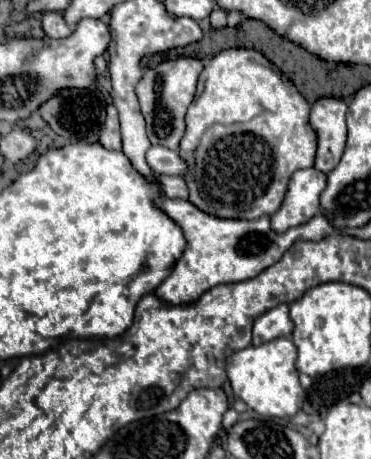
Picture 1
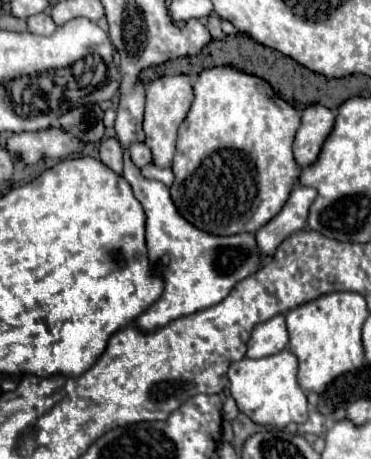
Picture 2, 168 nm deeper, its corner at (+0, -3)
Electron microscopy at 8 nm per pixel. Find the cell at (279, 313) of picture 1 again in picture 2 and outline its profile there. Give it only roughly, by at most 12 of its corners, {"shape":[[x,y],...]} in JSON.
{"shape":[[285,317],[253,329],[247,357],[261,359],[289,343]]}

